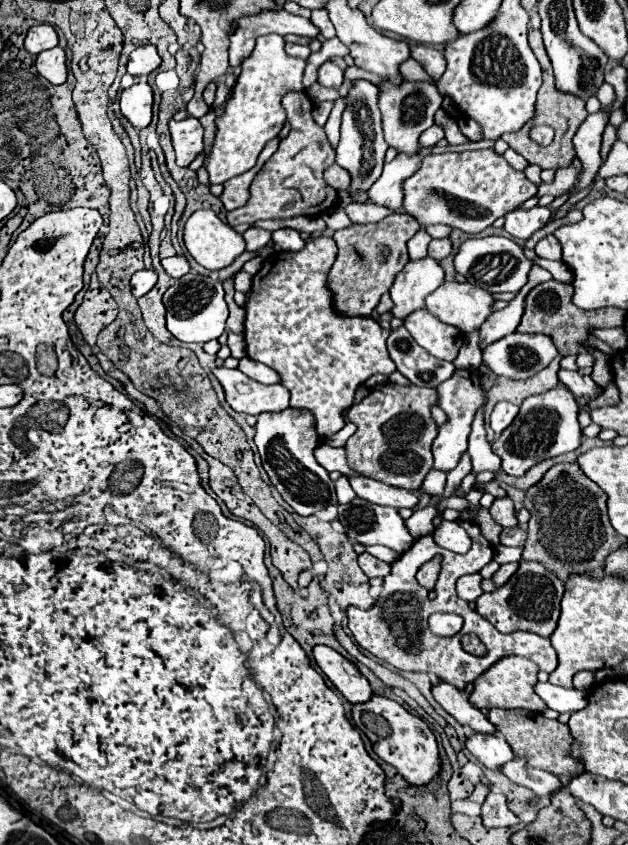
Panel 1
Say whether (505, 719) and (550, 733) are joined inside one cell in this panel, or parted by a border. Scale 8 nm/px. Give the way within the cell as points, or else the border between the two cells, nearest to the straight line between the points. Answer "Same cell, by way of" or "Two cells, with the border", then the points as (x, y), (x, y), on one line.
Same cell, by way of (528, 726)

